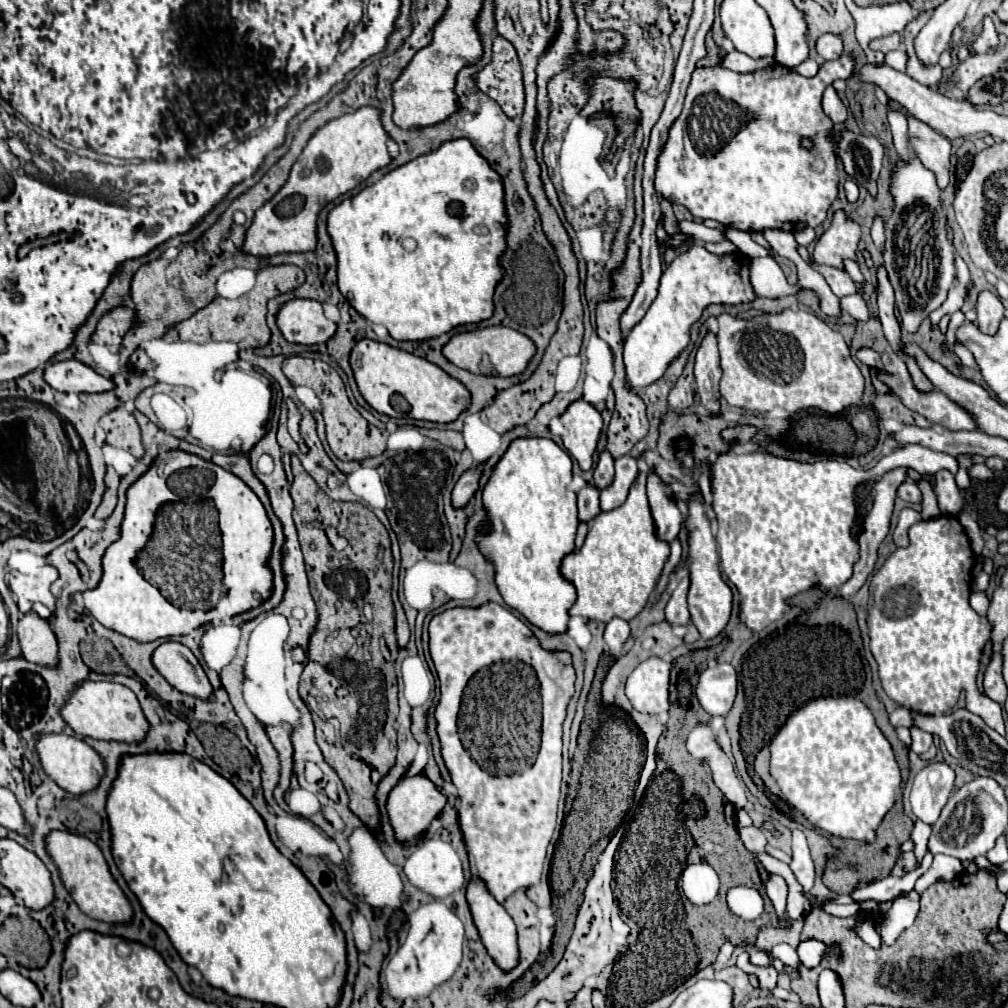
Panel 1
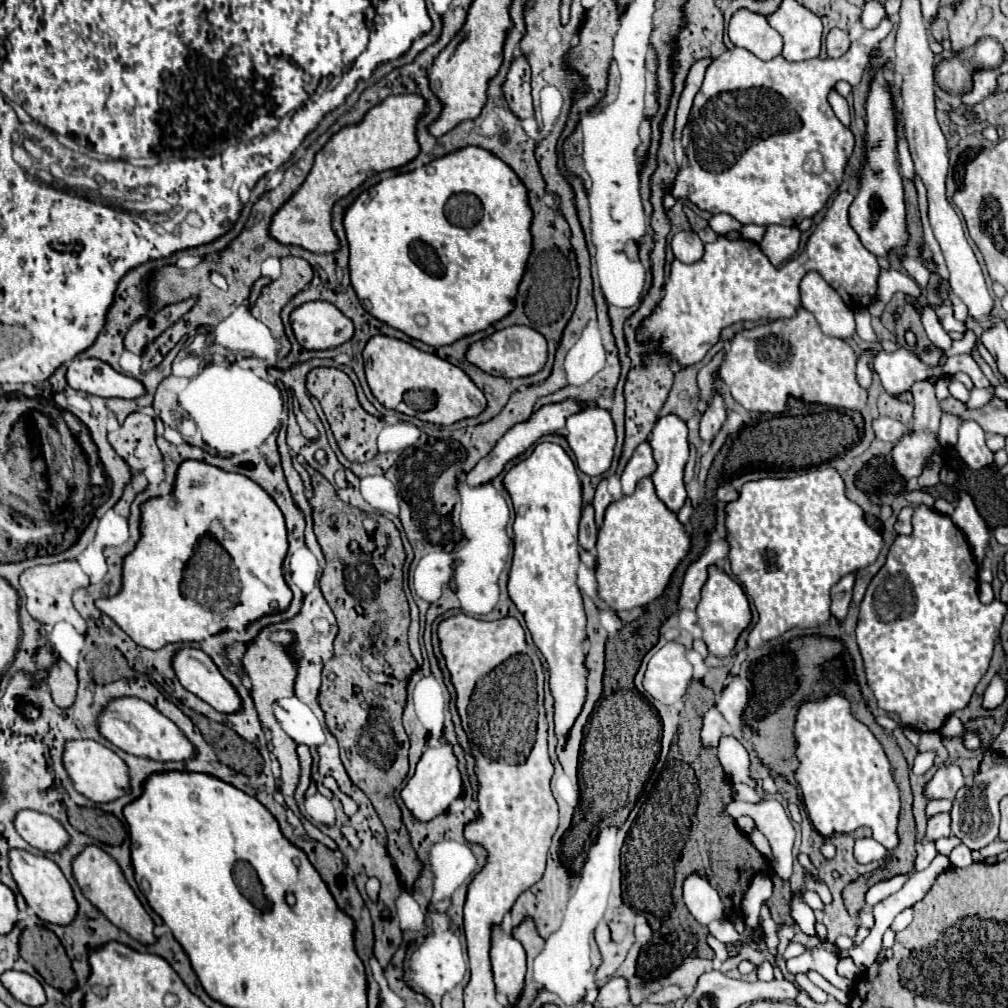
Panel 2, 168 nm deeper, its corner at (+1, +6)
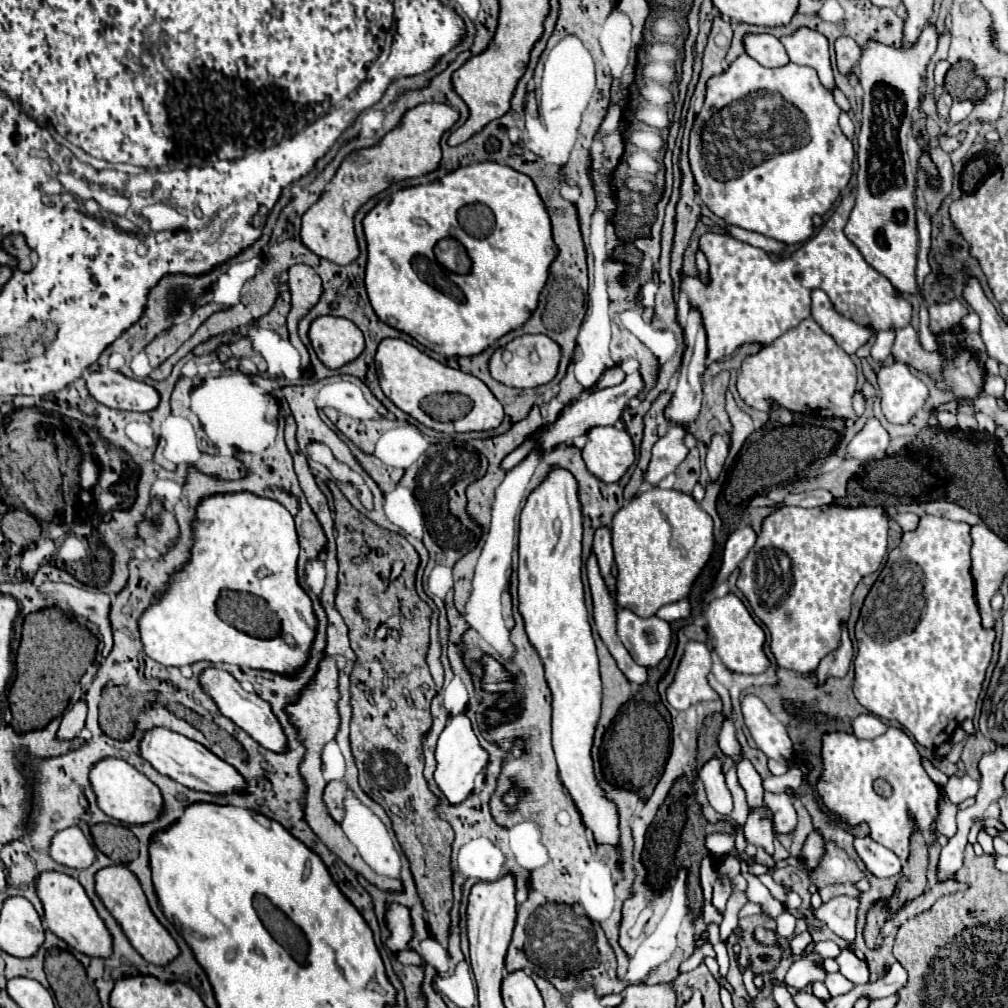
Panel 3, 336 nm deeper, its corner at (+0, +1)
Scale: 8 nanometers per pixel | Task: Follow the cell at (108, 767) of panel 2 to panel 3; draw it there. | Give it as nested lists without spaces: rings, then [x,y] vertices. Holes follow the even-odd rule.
[[[104,759],[96,763],[90,771],[90,781],[92,781],[100,809],[112,819],[118,819],[130,825],[146,825],[156,821],[164,811],[164,799],[160,789],[144,773],[136,771],[126,761]]]

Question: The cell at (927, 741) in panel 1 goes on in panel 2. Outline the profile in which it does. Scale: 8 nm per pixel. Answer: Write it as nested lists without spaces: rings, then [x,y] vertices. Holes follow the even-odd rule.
[[[917,752],[913,762],[913,774],[925,774],[933,766],[933,754],[931,752]]]

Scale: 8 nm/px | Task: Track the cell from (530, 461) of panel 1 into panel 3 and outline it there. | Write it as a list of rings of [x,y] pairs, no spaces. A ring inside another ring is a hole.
[[[552,469],[542,485],[538,485],[522,509],[520,515],[520,563],[518,563],[518,597],[520,597],[520,613],[526,621],[526,633],[530,643],[540,653],[546,679],[552,691],[552,745],[558,761],[558,771],[562,781],[570,791],[570,799],[578,807],[582,827],[592,831],[596,845],[620,845],[620,817],[618,807],[612,799],[608,799],[600,787],[600,781],[594,773],[592,761],[592,745],[594,731],[600,719],[600,703],[602,703],[602,683],[598,673],[598,657],[596,647],[588,623],[588,611],[584,605],[582,591],[582,517],[580,503],[576,501],[576,479],[566,469]]]

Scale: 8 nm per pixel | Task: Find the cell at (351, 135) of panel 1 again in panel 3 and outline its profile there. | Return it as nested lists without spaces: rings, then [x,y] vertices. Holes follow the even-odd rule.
[[[424,103],[418,105],[410,111],[406,111],[400,127],[396,127],[394,131],[390,131],[376,147],[370,149],[362,149],[356,151],[352,155],[348,155],[344,159],[344,163],[340,165],[338,173],[334,175],[334,179],[330,181],[330,191],[322,193],[320,201],[314,203],[302,217],[302,241],[304,245],[314,251],[318,257],[324,257],[328,261],[334,261],[338,265],[350,265],[352,261],[358,259],[360,255],[360,247],[358,247],[358,239],[354,233],[354,215],[356,211],[374,195],[378,195],[380,191],[388,189],[392,183],[398,183],[402,179],[410,179],[410,177],[420,177],[426,173],[432,173],[440,167],[442,161],[442,149],[440,149],[440,139],[442,135],[460,119],[460,113],[456,109],[452,109],[450,105],[444,103]]]

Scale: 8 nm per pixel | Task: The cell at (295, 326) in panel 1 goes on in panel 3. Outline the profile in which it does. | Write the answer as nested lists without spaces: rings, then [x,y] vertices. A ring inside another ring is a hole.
[[[318,317],[310,327],[310,341],[318,359],[328,369],[340,369],[364,351],[362,331],[344,317]]]

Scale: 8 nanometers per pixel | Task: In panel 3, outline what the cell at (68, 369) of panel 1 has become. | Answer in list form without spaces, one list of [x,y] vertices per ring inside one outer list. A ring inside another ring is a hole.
[[[102,369],[86,379],[88,391],[106,407],[120,411],[152,411],[160,403],[158,391],[138,379],[130,379],[118,371]]]

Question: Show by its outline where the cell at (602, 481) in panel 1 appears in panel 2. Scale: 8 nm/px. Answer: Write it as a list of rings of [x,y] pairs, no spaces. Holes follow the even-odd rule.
[[[603,476],[601,482],[599,482],[599,486],[597,486],[595,498],[593,498],[593,506],[595,506],[595,522],[597,522],[597,526],[603,522],[603,512],[605,512],[605,508],[613,502],[613,496],[609,494],[607,484],[609,484],[609,478]]]

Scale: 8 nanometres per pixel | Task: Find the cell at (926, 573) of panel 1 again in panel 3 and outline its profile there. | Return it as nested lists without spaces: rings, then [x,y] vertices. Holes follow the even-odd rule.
[[[924,515],[918,529],[904,533],[900,545],[890,551],[886,567],[872,585],[856,623],[858,655],[854,661],[854,695],[858,703],[882,719],[898,721],[926,749],[940,747],[964,719],[974,717],[976,699],[992,657],[994,631],[980,629],[974,579],[970,573],[970,549],[972,537],[968,523]]]

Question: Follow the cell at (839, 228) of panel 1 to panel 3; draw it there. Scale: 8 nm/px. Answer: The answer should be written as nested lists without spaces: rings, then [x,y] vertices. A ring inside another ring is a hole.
[[[844,195],[840,205],[836,207],[834,215],[828,219],[828,223],[822,225],[822,229],[818,233],[812,235],[810,241],[806,241],[792,255],[778,257],[778,259],[772,259],[764,249],[752,247],[750,243],[738,241],[730,235],[706,233],[700,237],[700,247],[704,247],[704,253],[708,255],[712,283],[708,287],[704,287],[702,281],[694,279],[694,277],[684,277],[684,283],[686,283],[690,305],[700,305],[700,311],[704,317],[704,327],[708,329],[708,359],[710,361],[732,355],[744,343],[758,343],[762,347],[774,343],[782,333],[786,333],[788,329],[796,327],[800,321],[810,317],[810,293],[814,289],[826,291],[834,309],[840,315],[844,315],[846,319],[852,319],[864,327],[870,327],[874,331],[896,331],[896,329],[910,325],[910,319],[912,319],[910,301],[904,299],[884,275],[880,275],[876,269],[872,269],[864,261],[862,253],[844,237],[844,225],[850,217],[852,207],[854,207],[854,197]]]

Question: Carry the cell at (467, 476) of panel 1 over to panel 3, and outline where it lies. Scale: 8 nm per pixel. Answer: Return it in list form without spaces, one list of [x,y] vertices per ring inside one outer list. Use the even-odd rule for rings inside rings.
[[[634,371],[632,375],[626,375],[626,379],[616,385],[616,387],[608,387],[608,389],[600,389],[600,391],[594,391],[594,393],[584,393],[580,397],[580,401],[574,401],[568,409],[564,409],[564,413],[560,413],[560,417],[546,429],[540,429],[536,435],[532,435],[528,441],[524,441],[524,445],[520,445],[520,449],[512,451],[504,463],[502,463],[502,469],[510,471],[512,467],[516,467],[518,463],[522,463],[526,459],[526,455],[532,451],[532,449],[544,449],[544,451],[550,451],[554,449],[556,445],[560,443],[572,443],[574,437],[578,435],[584,435],[588,433],[590,429],[594,427],[606,427],[606,425],[614,425],[620,417],[622,417],[622,411],[628,407],[630,399],[634,399],[640,391],[644,389],[644,381],[642,381],[642,375],[640,371]]]

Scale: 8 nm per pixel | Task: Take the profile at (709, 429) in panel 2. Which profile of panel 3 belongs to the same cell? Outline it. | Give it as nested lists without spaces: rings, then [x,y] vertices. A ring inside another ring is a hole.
[[[716,435],[712,439],[712,443],[708,445],[708,453],[706,453],[706,469],[712,475],[712,481],[718,481],[722,469],[724,469],[724,461],[728,457],[728,445],[726,439]]]

